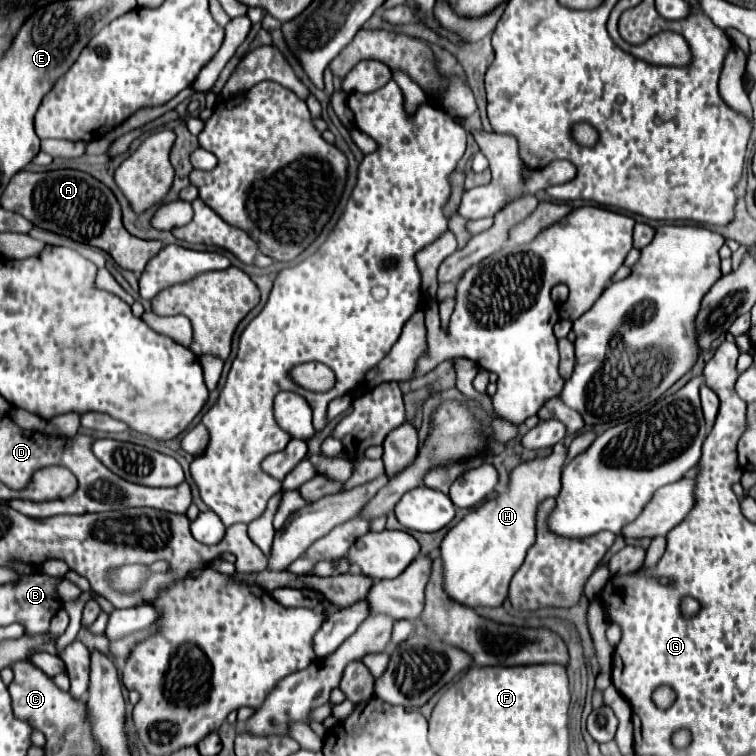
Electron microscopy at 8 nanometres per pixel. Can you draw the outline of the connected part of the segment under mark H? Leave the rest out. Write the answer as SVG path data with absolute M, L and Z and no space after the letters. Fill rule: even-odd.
M555 444L549 456L521 462L511 472L505 494L497 494L493 500L471 510L457 526L453 526L447 532L441 544L441 558L445 564L445 590L453 600L467 604L471 608L503 604L513 574L523 564L527 550L535 544L535 514L537 514L539 504L547 498L555 498L561 492L561 470L565 466L565 460L567 460L567 448L563 444Z

